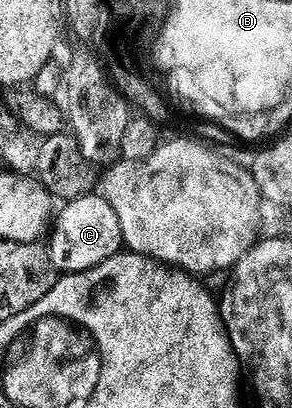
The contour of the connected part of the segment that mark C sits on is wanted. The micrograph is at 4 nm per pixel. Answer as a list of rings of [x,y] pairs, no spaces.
[[[90,192],[78,198],[68,199],[61,211],[56,211],[48,231],[47,249],[53,267],[61,274],[83,272],[87,268],[95,268],[95,264],[103,264],[111,256],[122,253],[123,243],[119,220],[102,198],[100,193]]]

